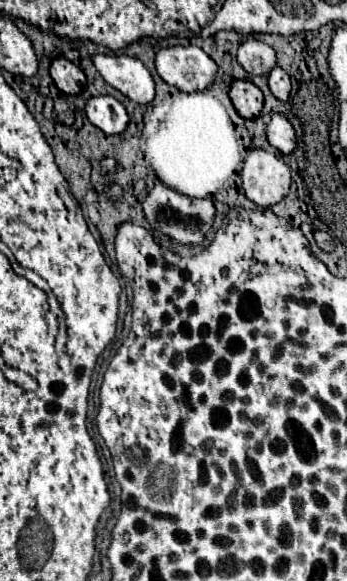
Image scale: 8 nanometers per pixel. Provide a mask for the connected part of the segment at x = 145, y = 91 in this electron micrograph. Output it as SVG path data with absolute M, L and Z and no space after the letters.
M95 55L93 63L101 77L127 95L131 101L147 105L155 99L155 81L149 69L135 57L129 55Z

